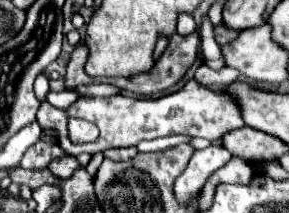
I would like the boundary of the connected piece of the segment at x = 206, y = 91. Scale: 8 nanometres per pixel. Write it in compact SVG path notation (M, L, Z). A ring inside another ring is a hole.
M190 79L184 89L172 95L164 95L160 99L134 99L128 95L114 95L114 97L82 97L76 101L68 111L60 111L52 107L50 103L42 103L38 109L38 123L42 129L56 129L60 147L70 153L98 153L112 147L134 147L142 139L156 139L166 135L190 135L190 137L204 137L208 141L220 139L228 131L244 127L242 111L238 101L226 93L216 91L212 87L200 85L196 79ZM68 117L80 117L86 121L94 121L94 125L100 129L100 137L92 143L76 145L68 139Z

